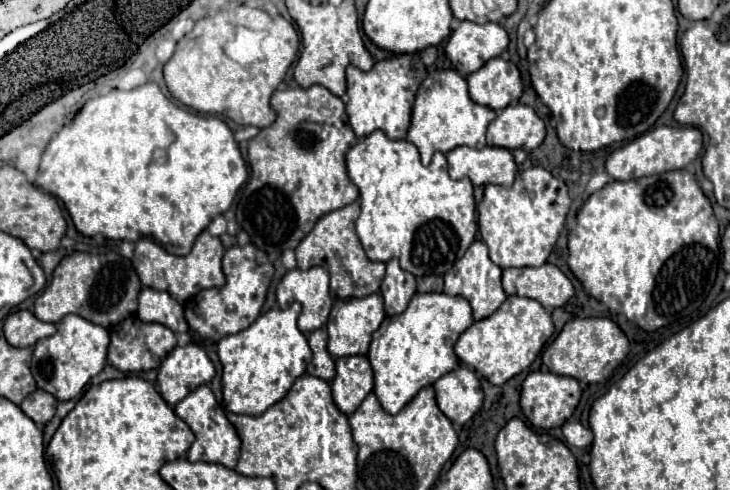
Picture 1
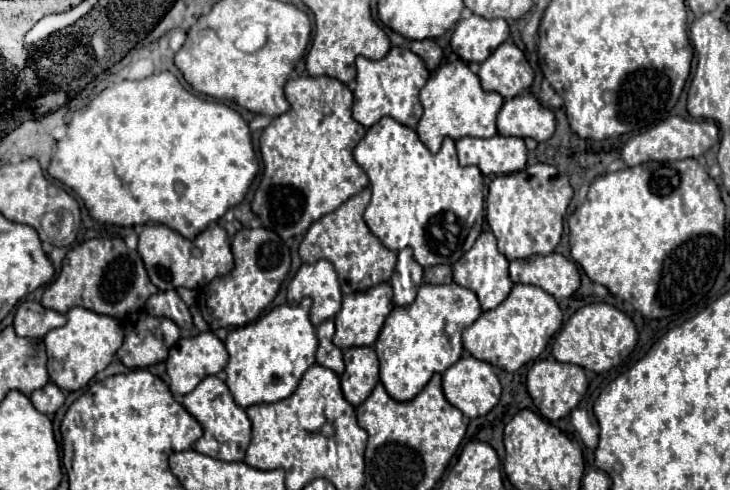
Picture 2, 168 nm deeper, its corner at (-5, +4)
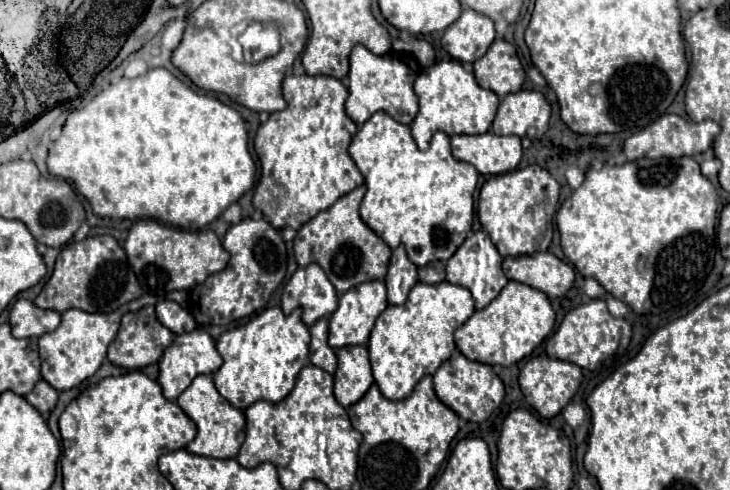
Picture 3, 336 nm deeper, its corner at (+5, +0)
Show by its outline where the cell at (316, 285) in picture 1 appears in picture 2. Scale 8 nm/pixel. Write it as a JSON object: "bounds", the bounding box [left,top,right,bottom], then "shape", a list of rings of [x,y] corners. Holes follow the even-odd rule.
{"bounds":[287,259,341,327],"shape":[[[321,259],[313,265],[307,265],[303,263],[301,269],[295,273],[295,277],[291,279],[289,287],[287,287],[287,303],[289,305],[297,305],[303,297],[311,297],[313,299],[313,305],[311,305],[311,313],[309,313],[309,319],[311,323],[317,327],[319,323],[335,317],[339,313],[339,307],[341,307],[341,289],[339,289],[339,279],[337,279],[337,273],[335,273],[335,267],[327,261],[327,259]]]}

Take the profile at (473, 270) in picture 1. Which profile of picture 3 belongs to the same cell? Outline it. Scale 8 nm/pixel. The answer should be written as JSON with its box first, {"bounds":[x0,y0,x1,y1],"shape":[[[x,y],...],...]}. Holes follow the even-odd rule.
{"bounds":[447,231,507,309],"shape":[[[475,231],[471,233],[471,237],[465,239],[465,243],[455,251],[455,255],[447,261],[447,281],[453,283],[453,285],[461,285],[461,287],[467,287],[475,299],[475,307],[477,309],[483,309],[487,307],[497,295],[499,291],[507,285],[507,277],[503,275],[503,269],[501,269],[501,263],[503,263],[503,257],[499,255],[497,247],[493,247],[487,231]]]}

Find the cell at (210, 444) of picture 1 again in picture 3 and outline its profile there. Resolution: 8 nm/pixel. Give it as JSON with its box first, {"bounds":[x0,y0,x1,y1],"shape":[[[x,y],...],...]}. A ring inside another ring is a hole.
{"bounds":[177,375,245,459],"shape":[[[197,375],[193,383],[179,395],[177,403],[197,425],[197,437],[187,445],[187,451],[217,459],[237,457],[237,451],[245,439],[245,413],[219,395],[211,375]]]}

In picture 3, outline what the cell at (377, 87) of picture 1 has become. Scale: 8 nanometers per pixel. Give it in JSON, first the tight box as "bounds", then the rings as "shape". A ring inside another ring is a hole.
{"bounds":[347,45,421,127],"shape":[[[355,45],[351,51],[351,69],[349,69],[349,97],[347,97],[347,115],[361,127],[373,113],[385,111],[395,121],[411,125],[417,111],[417,95],[413,91],[413,81],[421,73],[419,63],[409,53],[389,51],[385,55],[373,55],[367,47]]]}

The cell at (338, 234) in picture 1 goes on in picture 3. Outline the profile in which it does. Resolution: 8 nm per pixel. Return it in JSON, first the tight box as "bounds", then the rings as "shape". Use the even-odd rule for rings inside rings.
{"bounds":[293,185,391,295],"shape":[[[361,185],[351,193],[343,195],[333,207],[317,213],[309,223],[305,223],[295,237],[293,249],[299,267],[317,263],[325,271],[325,275],[329,277],[329,281],[333,283],[339,295],[365,281],[373,281],[373,279],[383,281],[389,265],[389,257],[391,257],[389,245],[381,237],[375,237],[375,233],[359,217],[359,203],[365,191],[367,187]]]}

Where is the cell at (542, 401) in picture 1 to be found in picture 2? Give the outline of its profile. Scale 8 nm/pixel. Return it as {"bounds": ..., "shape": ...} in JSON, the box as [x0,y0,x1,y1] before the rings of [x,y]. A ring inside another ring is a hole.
{"bounds":[527,359,587,421],"shape":[[[539,359],[533,363],[533,367],[527,373],[527,391],[535,407],[539,409],[539,413],[549,421],[557,421],[569,415],[577,407],[577,403],[583,399],[587,391],[587,377],[583,367],[579,365],[559,363],[555,359]]]}

